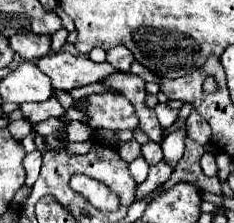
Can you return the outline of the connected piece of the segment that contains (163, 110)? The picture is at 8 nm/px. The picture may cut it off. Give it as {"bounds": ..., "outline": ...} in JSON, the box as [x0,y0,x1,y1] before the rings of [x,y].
{"bounds":[155,102,177,128],"outline":[[[161,102],[155,106],[155,114],[157,114],[157,118],[159,118],[159,122],[161,122],[163,128],[173,126],[173,122],[177,120],[177,112],[171,110],[167,104],[161,104]]]}

